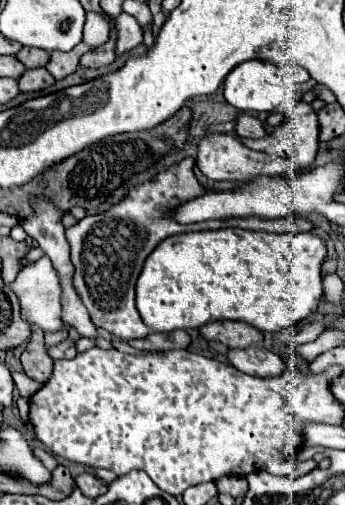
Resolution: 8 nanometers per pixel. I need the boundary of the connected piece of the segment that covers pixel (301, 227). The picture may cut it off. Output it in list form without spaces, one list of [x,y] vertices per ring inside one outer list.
[[[184,159],[172,169],[160,173],[152,181],[146,181],[126,199],[114,207],[110,207],[106,213],[100,215],[88,215],[82,221],[78,221],[74,227],[66,229],[66,239],[72,247],[72,265],[76,269],[74,273],[74,287],[88,309],[92,321],[96,327],[106,329],[114,337],[122,341],[140,339],[150,333],[150,329],[140,319],[140,313],[134,305],[134,285],[140,275],[140,269],[146,261],[146,257],[154,251],[154,247],[174,235],[174,233],[186,233],[186,231],[200,231],[200,229],[220,229],[220,227],[240,227],[250,231],[268,231],[268,233],[296,233],[296,231],[310,231],[312,223],[308,219],[228,219],[228,221],[206,221],[206,223],[192,223],[192,225],[180,225],[172,219],[164,219],[164,213],[178,203],[192,199],[194,195],[206,193],[206,189],[196,181],[192,173],[194,161]]]

